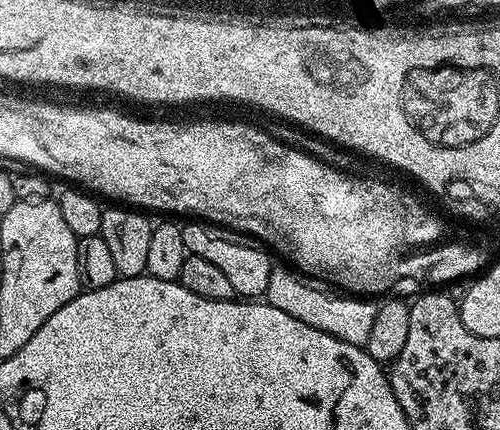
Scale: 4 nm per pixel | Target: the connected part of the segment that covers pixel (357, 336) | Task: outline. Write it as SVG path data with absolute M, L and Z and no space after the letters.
M274 267L271 282L267 282L264 299L271 306L275 306L275 310L283 310L291 314L291 318L299 318L299 322L307 322L307 326L315 326L315 330L323 330L343 342L364 346L367 337L371 335L371 326L375 322L377 304L372 299L358 298L353 294L334 294L332 291L329 293L321 288L312 288L309 285L312 283L308 279L302 278L288 267L285 268Z

